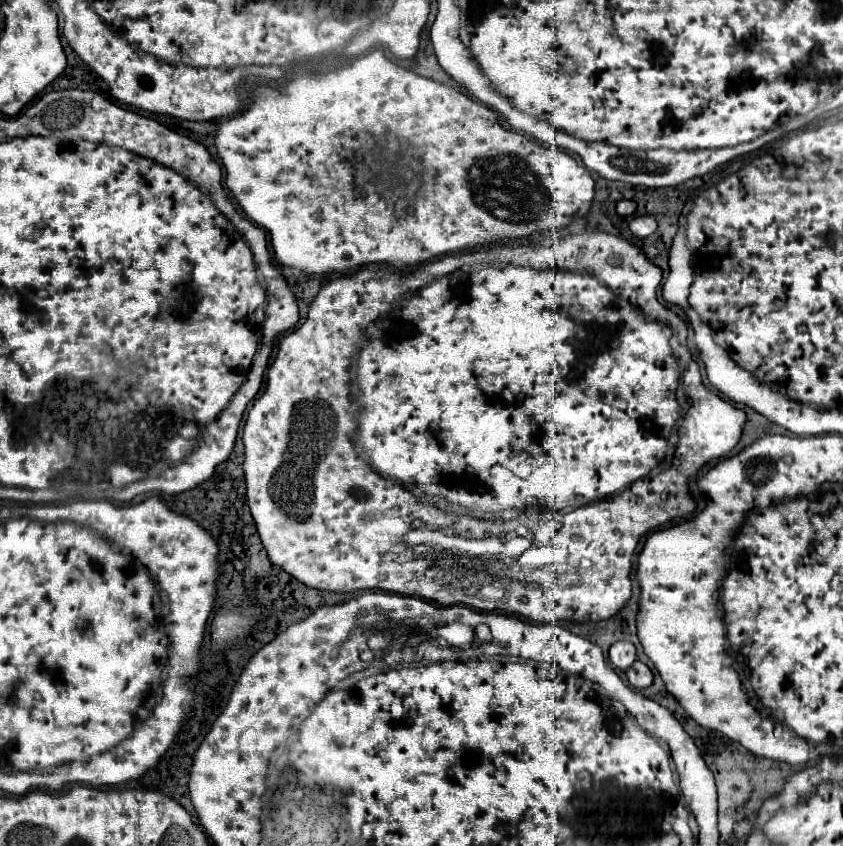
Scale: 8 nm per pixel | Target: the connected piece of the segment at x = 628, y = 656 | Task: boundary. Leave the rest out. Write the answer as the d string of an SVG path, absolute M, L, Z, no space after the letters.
M616 641L610 647L610 663L622 671L626 671L636 661L636 647L628 641Z

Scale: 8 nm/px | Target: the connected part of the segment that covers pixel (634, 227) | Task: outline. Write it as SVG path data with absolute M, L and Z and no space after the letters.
M640 215L640 217L634 217L630 221L630 231L640 239L650 237L656 231L656 227L658 225L656 225L656 219L652 215Z

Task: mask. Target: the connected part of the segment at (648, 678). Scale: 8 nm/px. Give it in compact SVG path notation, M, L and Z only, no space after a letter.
M636 661L636 663L626 671L626 677L628 677L630 685L636 687L636 689L644 689L644 687L650 687L650 685L652 685L652 671L650 671L642 661Z

